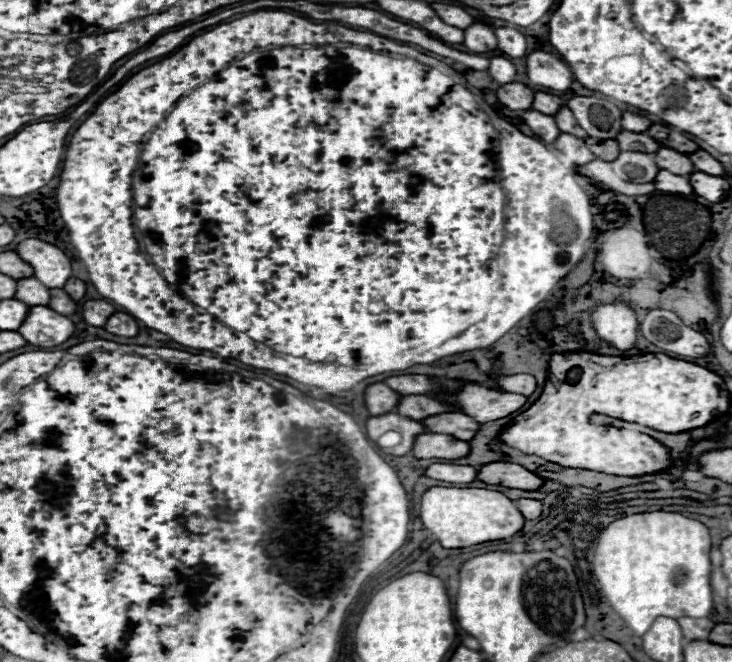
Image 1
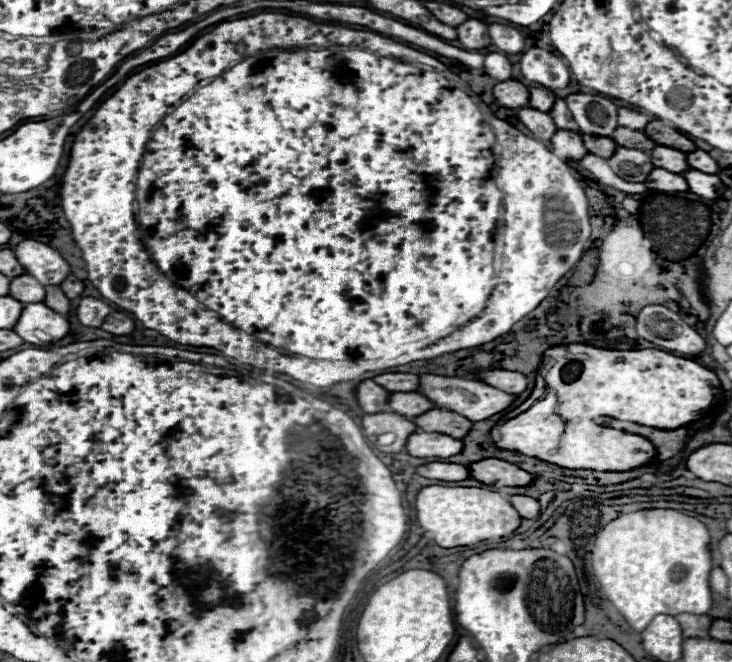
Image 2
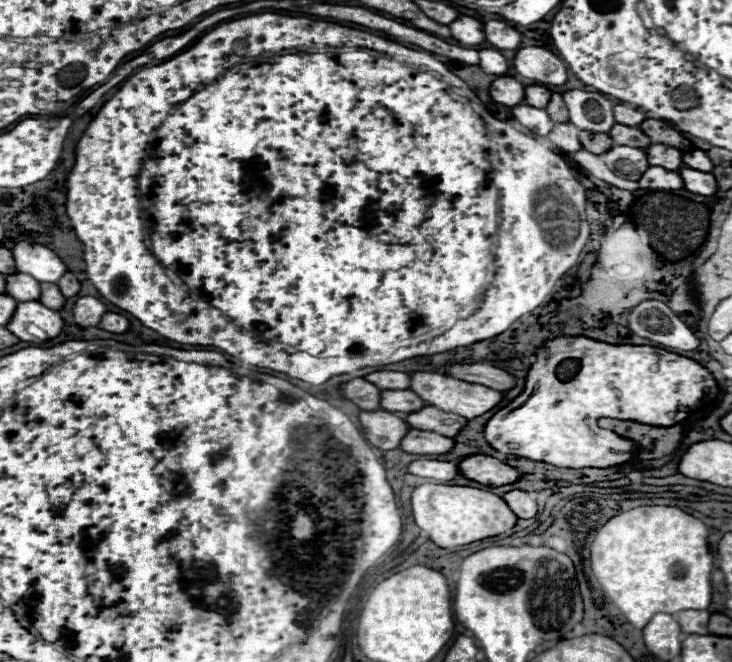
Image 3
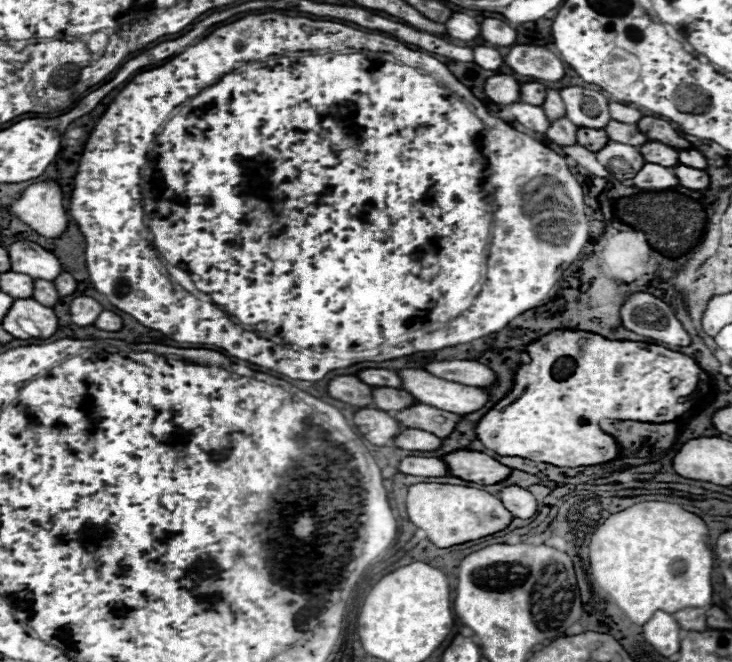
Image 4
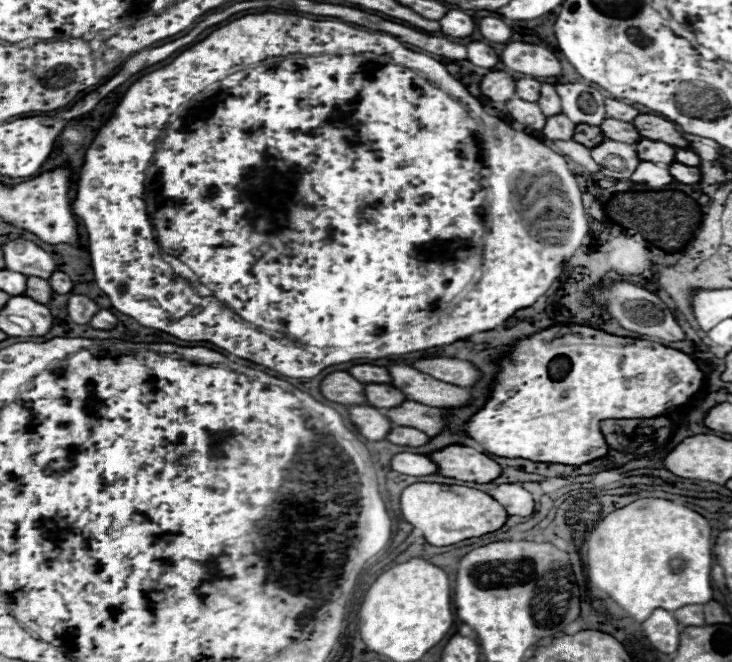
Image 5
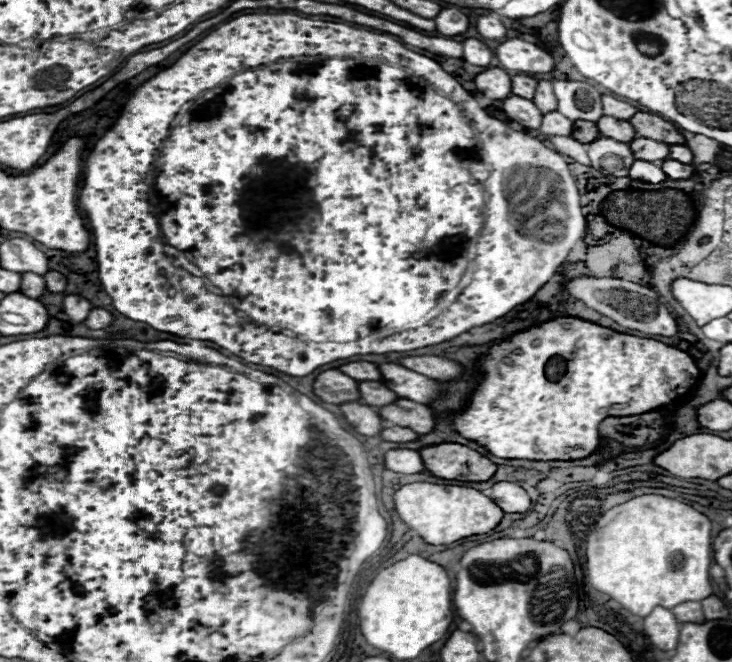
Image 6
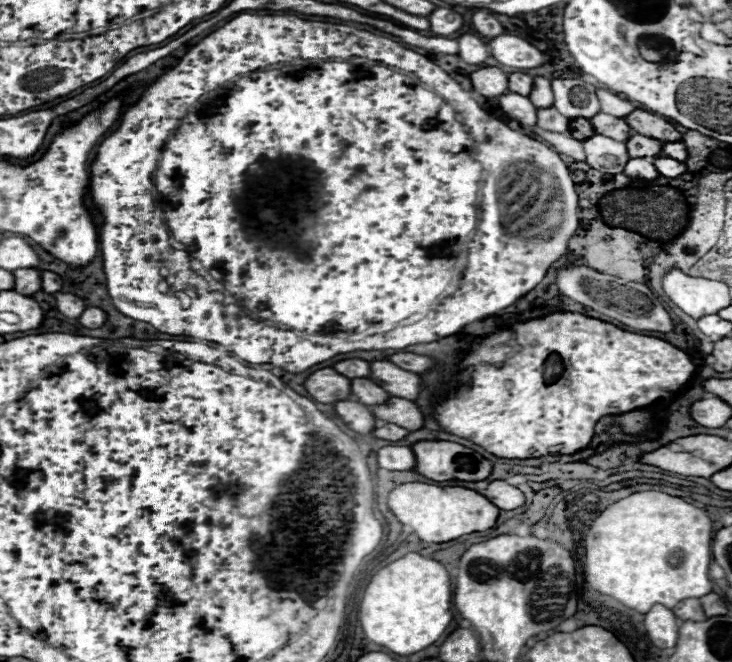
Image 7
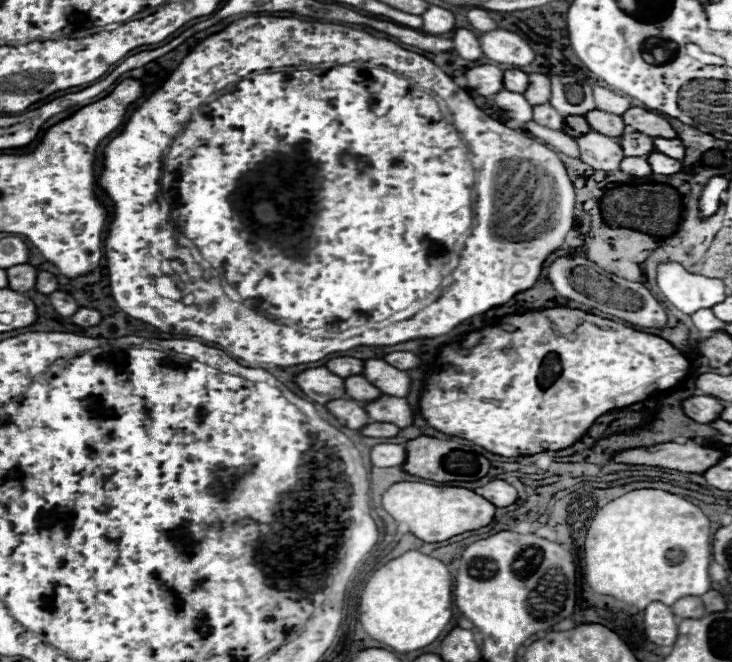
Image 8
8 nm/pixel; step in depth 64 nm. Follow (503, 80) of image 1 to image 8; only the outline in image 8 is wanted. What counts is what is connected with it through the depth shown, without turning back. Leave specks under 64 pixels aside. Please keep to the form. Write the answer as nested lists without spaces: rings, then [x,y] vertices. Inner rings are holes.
[[[458,28],[454,30],[454,50],[468,62],[476,62],[480,60],[484,54],[482,54],[482,48],[480,48],[480,42],[478,38],[470,32],[470,30],[464,30],[464,28]]]

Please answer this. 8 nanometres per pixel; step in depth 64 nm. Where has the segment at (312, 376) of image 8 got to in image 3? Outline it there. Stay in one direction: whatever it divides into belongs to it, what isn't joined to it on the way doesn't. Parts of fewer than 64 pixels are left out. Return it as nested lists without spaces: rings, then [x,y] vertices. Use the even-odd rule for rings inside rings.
[[[356,378],[356,380],[346,382],[342,386],[342,394],[346,398],[350,398],[354,404],[358,404],[364,412],[372,412],[372,410],[380,408],[382,390],[376,388],[374,384],[370,384],[368,380],[364,380],[364,378]]]

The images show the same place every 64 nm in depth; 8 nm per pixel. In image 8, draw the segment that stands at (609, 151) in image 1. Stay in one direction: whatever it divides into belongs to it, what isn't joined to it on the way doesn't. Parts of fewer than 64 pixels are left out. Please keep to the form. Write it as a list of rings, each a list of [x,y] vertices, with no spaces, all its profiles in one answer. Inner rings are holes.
[[[568,116],[566,122],[564,122],[564,134],[572,136],[572,138],[578,138],[578,136],[584,136],[590,132],[590,124],[586,122],[586,118],[582,116]]]

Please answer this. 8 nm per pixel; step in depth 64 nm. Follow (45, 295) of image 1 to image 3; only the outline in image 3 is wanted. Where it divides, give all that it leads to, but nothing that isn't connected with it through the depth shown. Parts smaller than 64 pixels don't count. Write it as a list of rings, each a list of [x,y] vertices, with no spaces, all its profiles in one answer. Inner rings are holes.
[[[18,272],[6,276],[6,294],[18,302],[40,300],[40,284],[34,278],[28,278],[28,274]]]

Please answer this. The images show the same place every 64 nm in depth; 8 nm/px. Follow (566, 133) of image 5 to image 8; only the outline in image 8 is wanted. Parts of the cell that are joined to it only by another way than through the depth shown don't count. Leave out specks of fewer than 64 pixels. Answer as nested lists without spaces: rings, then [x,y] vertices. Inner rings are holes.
[[[550,104],[534,106],[534,122],[542,124],[546,128],[552,128],[552,130],[562,130],[564,128],[564,116],[560,116],[556,112],[556,108],[552,108]]]

